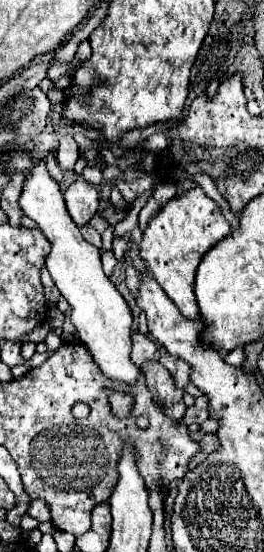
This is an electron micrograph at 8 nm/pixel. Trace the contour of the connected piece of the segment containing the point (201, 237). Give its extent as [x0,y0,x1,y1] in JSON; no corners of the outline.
[140,187,230,317]

